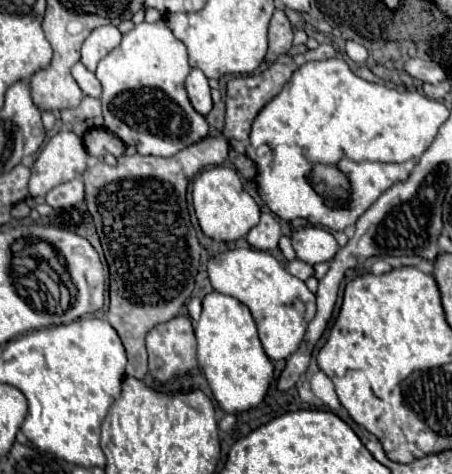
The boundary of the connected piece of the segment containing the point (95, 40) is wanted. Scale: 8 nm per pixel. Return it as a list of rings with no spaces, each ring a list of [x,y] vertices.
[[[103,25],[97,27],[83,43],[81,49],[81,63],[89,69],[95,71],[97,63],[117,45],[121,43],[121,31],[115,25]]]

